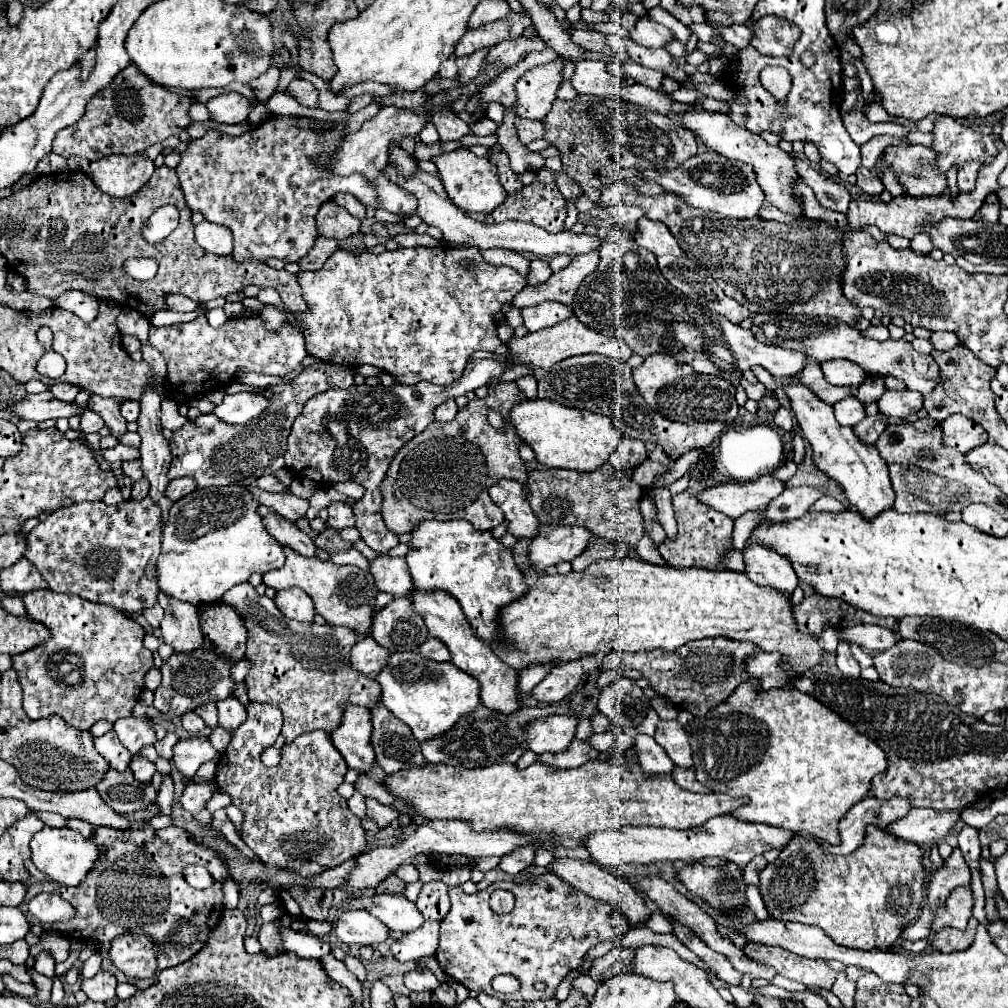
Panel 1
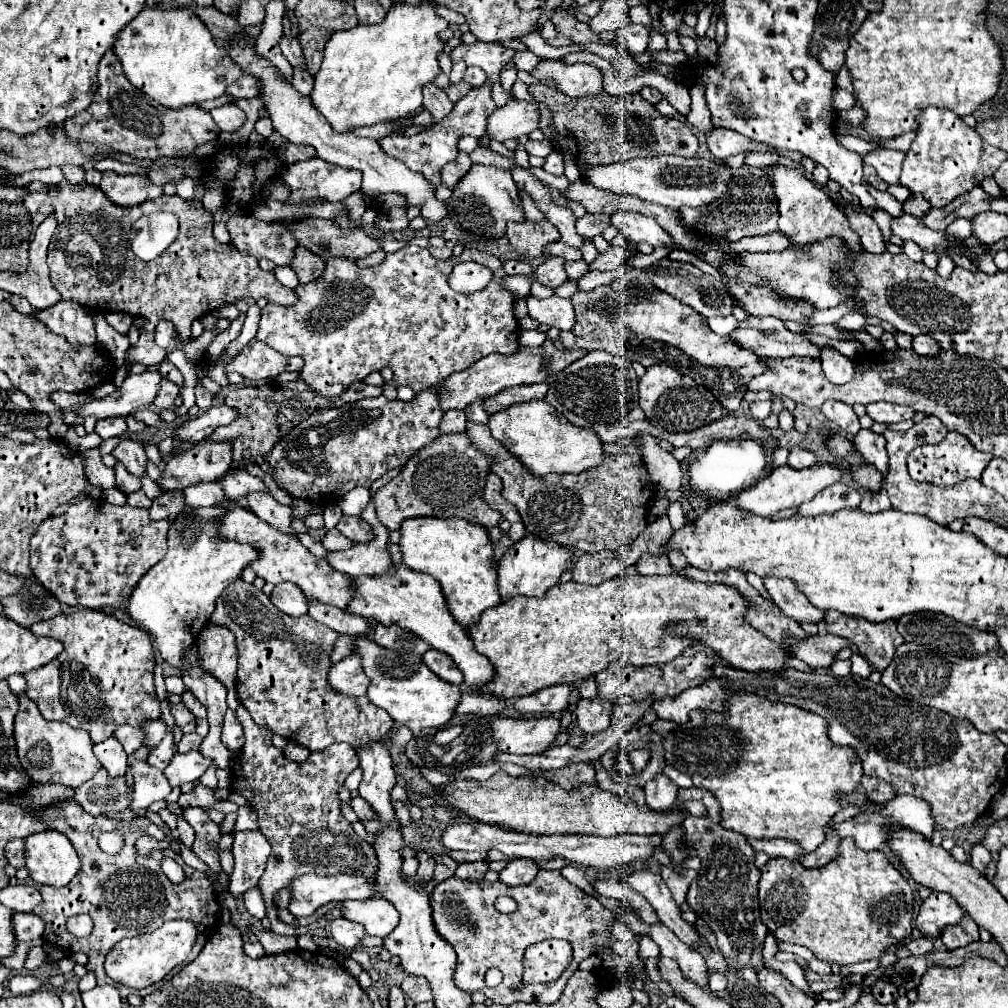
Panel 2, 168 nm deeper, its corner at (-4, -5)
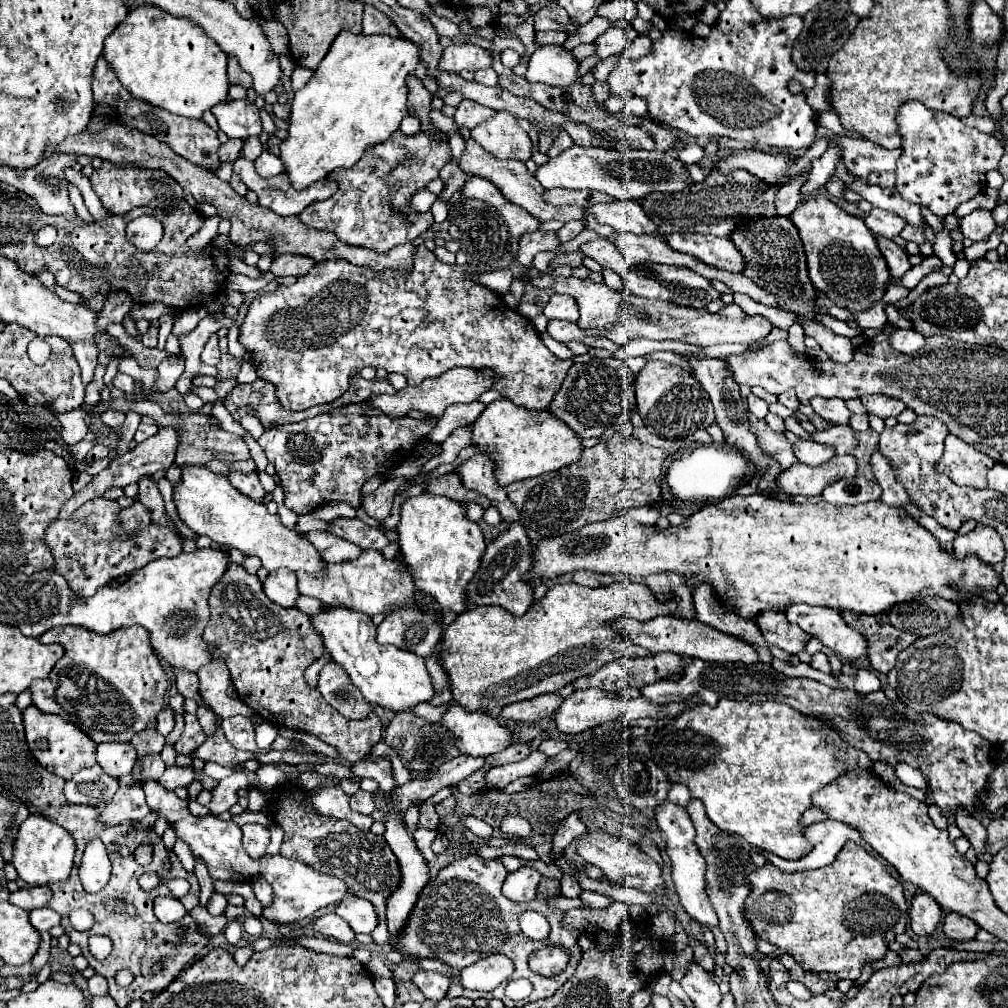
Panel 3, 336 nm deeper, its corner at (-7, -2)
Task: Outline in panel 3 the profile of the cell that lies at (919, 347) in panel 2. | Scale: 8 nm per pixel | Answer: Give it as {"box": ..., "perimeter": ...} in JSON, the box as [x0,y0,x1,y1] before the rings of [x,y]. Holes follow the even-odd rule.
{"box":[889,330,925,354],"perimeter":[[[893,330],[889,334],[889,344],[897,352],[911,354],[911,352],[919,350],[925,344],[925,338],[915,330]]]}

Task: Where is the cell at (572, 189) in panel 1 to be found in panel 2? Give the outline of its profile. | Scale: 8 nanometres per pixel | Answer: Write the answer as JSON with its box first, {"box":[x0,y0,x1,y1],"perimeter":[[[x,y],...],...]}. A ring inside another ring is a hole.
{"box":[542,151,564,175],"perimeter":[[[552,151],[546,157],[546,163],[544,163],[542,169],[552,173],[552,175],[564,175],[564,157],[562,157],[562,153],[560,151]]]}

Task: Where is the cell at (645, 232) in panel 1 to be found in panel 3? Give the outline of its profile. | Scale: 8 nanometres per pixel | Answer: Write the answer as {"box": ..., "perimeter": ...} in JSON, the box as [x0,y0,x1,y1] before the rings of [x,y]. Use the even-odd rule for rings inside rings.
{"box":[587,200,657,234],"perimeter":[[[613,200],[589,206],[587,212],[599,222],[609,224],[617,232],[633,232],[633,234],[653,234],[657,232],[651,218],[643,212],[643,208],[635,200]]]}

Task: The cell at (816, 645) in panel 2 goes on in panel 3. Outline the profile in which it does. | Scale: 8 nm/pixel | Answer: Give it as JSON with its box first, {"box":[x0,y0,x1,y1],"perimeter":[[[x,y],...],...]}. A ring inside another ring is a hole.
{"box":[755,610,809,654],"perimeter":[[[767,610],[765,614],[757,614],[755,624],[759,626],[763,638],[789,652],[789,654],[797,654],[805,648],[805,644],[809,642],[809,634],[805,634],[799,626],[793,626],[791,622],[787,622],[783,612],[775,612],[775,610]]]}

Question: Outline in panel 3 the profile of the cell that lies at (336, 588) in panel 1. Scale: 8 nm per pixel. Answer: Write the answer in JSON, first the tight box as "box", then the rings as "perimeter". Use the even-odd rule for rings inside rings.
{"box":[173,466,323,572],"perimeter":[[[181,466],[181,482],[173,484],[173,502],[179,518],[197,534],[209,536],[215,544],[227,544],[241,550],[247,556],[257,556],[267,570],[289,568],[293,572],[323,570],[323,562],[317,556],[313,544],[303,536],[285,528],[279,516],[271,516],[263,504],[253,502],[237,488],[231,486],[227,476],[211,472],[207,466]]]}

